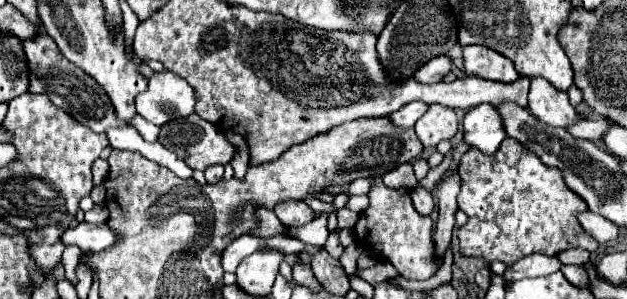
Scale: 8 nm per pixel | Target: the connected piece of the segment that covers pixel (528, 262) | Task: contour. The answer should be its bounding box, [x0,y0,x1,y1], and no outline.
[504,254,562,282]

